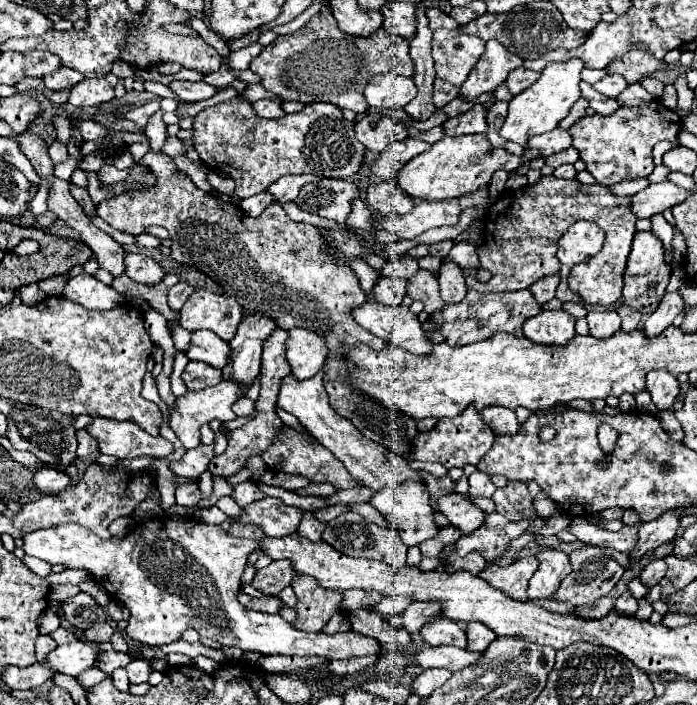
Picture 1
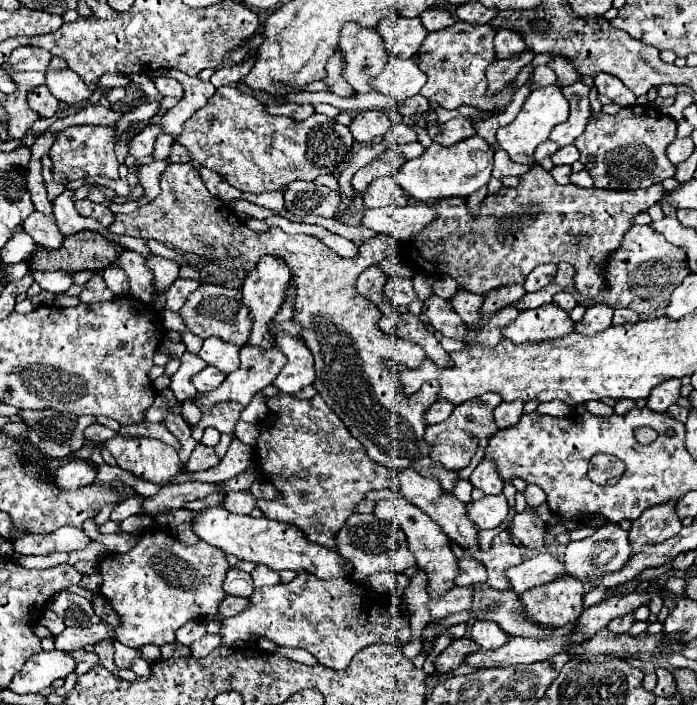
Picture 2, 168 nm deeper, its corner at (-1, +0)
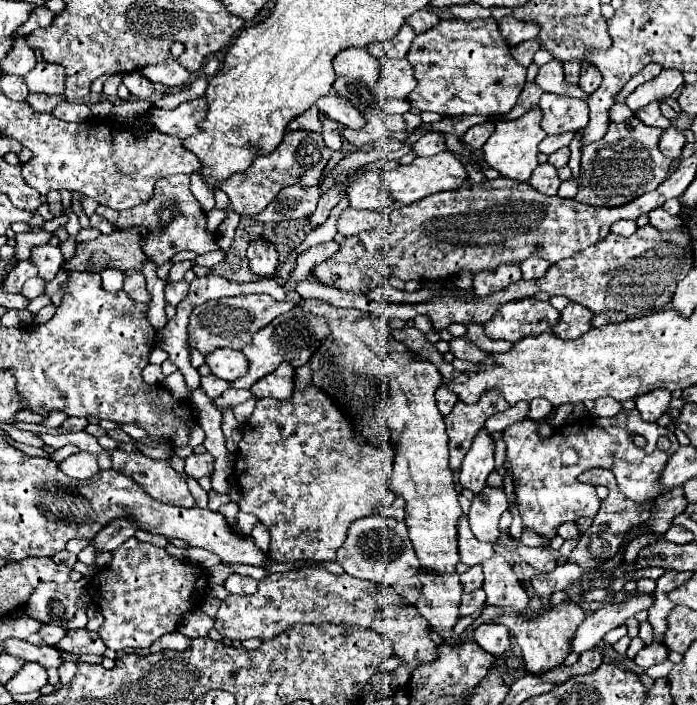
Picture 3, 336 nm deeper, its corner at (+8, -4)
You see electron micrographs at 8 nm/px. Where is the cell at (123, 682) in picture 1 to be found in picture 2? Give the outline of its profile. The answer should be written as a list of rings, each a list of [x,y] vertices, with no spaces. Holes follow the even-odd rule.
[[[115,641],[113,647],[115,647],[115,665],[121,667],[121,669],[127,669],[127,667],[129,667],[129,661],[136,656],[137,658],[142,658],[140,651],[130,647],[125,647],[125,645],[121,645],[119,641]]]

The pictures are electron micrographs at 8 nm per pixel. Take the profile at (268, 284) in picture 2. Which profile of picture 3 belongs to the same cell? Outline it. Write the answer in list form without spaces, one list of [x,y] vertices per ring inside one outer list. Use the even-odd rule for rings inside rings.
[[[254,239],[248,247],[250,271],[258,277],[274,277],[278,269],[278,253],[274,245],[264,245],[264,239]]]

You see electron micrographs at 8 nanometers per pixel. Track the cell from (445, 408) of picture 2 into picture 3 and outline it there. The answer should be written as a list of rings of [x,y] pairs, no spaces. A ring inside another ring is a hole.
[[[438,387],[436,389],[436,403],[438,403],[438,409],[440,409],[440,413],[446,417],[450,411],[452,411],[452,407],[456,405],[456,395],[452,393],[452,391],[448,391],[448,389],[444,389],[444,387]]]

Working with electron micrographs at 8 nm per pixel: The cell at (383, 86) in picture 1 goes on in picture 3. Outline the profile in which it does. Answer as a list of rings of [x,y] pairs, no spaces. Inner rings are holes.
[[[380,59],[380,79],[376,83],[382,99],[406,99],[408,93],[416,87],[412,65],[406,59]]]

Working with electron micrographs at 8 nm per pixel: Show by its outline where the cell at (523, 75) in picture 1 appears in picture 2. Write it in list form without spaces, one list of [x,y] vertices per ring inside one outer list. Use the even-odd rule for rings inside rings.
[[[539,65],[539,67],[535,67],[535,73],[533,73],[531,81],[533,81],[533,89],[537,89],[537,87],[547,87],[547,85],[559,85],[557,75],[555,75],[555,71],[553,71],[549,65]]]

